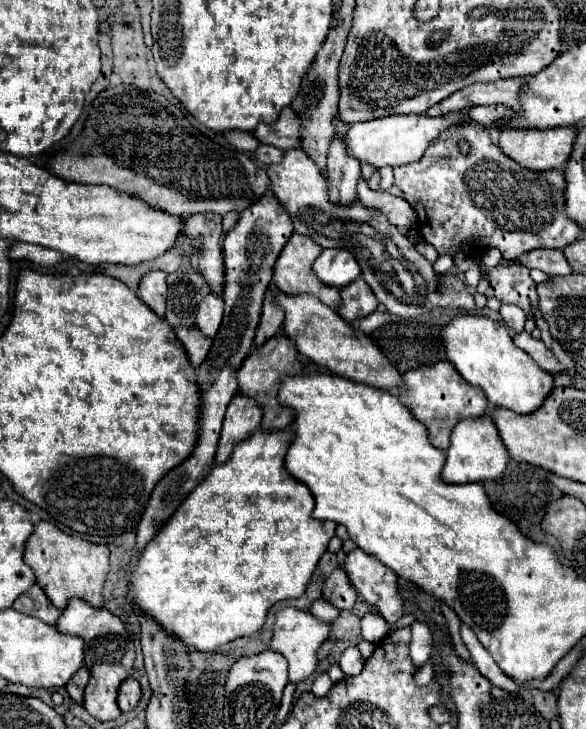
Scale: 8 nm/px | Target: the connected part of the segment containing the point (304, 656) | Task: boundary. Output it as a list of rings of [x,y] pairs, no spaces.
[[[283,608],[275,614],[275,626],[273,626],[273,638],[269,642],[269,650],[281,652],[285,660],[289,662],[289,682],[297,684],[313,674],[317,666],[317,648],[327,640],[329,636],[329,624],[319,624],[319,620],[313,620],[309,612],[297,610],[297,608]]]

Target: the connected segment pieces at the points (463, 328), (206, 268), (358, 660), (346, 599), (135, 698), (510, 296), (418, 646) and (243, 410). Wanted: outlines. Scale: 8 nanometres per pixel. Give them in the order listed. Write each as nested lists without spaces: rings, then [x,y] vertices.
[[[459,314],[441,326],[441,344],[445,348],[447,362],[455,366],[463,380],[485,392],[491,406],[503,406],[519,414],[535,412],[541,400],[551,392],[553,378],[541,370],[527,352],[517,348],[507,328],[487,316]]]
[[[197,214],[183,218],[181,236],[177,240],[177,250],[195,266],[195,270],[207,280],[211,294],[221,296],[225,290],[225,260],[223,260],[223,248],[221,248],[221,216],[217,214]]]
[[[347,648],[339,658],[339,666],[345,676],[357,676],[361,672],[363,664],[365,664],[365,660],[361,658],[361,652],[357,648]]]
[[[337,568],[331,572],[331,576],[325,580],[323,586],[323,600],[333,604],[339,610],[351,610],[355,604],[357,592],[349,584],[349,578]]]
[[[127,678],[125,682],[121,682],[119,686],[119,696],[117,696],[117,704],[121,712],[129,712],[137,706],[141,698],[141,686],[135,678]]]
[[[505,264],[491,270],[481,270],[489,276],[491,282],[487,296],[515,304],[523,308],[527,316],[535,316],[535,308],[539,308],[539,296],[535,292],[535,282],[529,276],[529,268],[525,268],[523,264]]]
[[[413,622],[413,624],[411,624],[409,654],[411,654],[411,660],[413,660],[413,664],[415,664],[415,666],[423,666],[423,664],[429,660],[431,644],[433,644],[433,638],[431,638],[429,628],[427,628],[425,624]]]
[[[241,394],[235,396],[227,406],[219,446],[215,452],[215,464],[217,466],[225,464],[231,458],[235,446],[247,440],[259,428],[259,422],[261,422],[261,408],[257,408],[257,404],[253,404],[249,398]]]

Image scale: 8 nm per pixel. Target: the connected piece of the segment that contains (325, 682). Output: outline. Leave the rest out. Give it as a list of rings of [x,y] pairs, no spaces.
[[[321,674],[315,682],[313,682],[313,688],[311,688],[311,692],[315,694],[315,696],[325,696],[327,692],[329,692],[329,688],[333,686],[333,682],[329,680],[329,676],[327,674]]]

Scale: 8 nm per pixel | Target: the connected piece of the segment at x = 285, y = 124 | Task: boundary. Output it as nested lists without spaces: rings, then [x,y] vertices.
[[[287,106],[281,110],[279,118],[273,124],[259,124],[257,130],[253,132],[253,136],[261,142],[261,144],[271,144],[275,148],[281,150],[289,150],[289,148],[297,148],[299,146],[299,120],[297,114]]]

